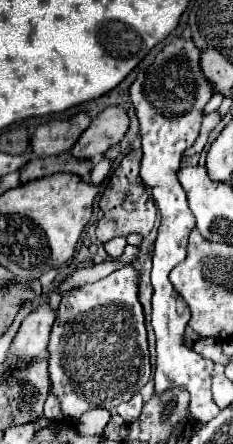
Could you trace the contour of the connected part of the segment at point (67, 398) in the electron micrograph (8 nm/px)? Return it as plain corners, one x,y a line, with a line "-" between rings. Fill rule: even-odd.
122,267
92,285
84,285
62,295
56,323
50,333
50,381
54,395
60,399
62,415
68,421
78,421
82,413
94,407
114,411
120,403
132,399
150,379
150,353
146,343
144,313
138,301
138,275
132,267

